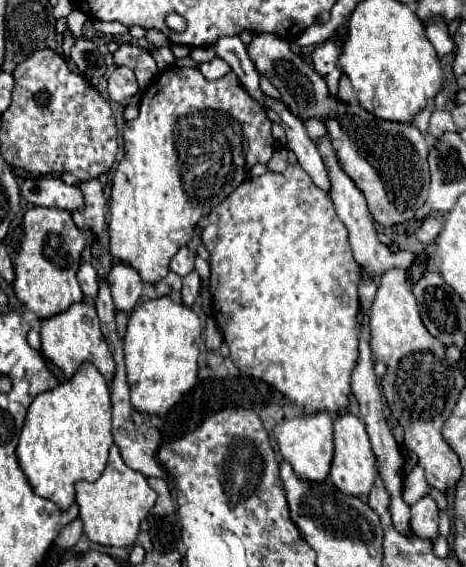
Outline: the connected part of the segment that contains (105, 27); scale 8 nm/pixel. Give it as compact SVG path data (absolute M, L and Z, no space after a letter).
M94 20L92 24L94 24L94 28L98 32L110 34L110 36L120 36L120 34L126 34L128 32L128 28L124 24L118 24L118 22L98 22L98 20Z

